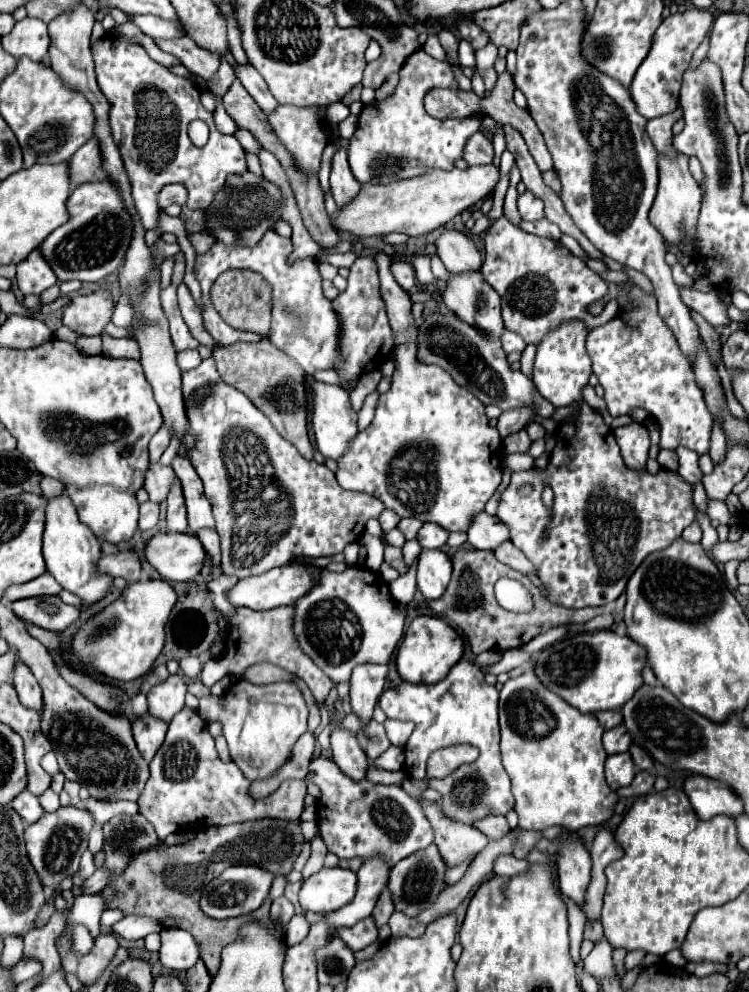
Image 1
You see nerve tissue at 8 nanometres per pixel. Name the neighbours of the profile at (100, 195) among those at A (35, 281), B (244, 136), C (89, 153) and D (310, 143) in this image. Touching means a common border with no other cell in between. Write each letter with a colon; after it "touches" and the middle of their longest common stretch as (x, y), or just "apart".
A: touches (48, 265)
B: apart
C: touches (88, 182)
D: apart

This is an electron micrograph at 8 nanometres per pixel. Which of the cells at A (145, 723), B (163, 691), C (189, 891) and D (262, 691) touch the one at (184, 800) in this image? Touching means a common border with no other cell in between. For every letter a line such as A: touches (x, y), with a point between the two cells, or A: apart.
A: touches (161, 744)
B: touches (175, 714)
C: touches (248, 820)
D: touches (240, 770)

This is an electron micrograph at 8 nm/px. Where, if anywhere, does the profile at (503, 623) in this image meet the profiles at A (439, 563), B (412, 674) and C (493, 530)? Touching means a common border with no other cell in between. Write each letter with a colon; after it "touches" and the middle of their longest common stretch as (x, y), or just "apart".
A: touches (448, 583)
B: touches (451, 624)
C: touches (480, 549)

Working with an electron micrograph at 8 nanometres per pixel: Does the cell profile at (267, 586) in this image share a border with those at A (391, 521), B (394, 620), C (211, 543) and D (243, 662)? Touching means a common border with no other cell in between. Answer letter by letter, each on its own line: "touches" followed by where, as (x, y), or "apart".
A: apart
B: touches (309, 588)
C: apart
D: touches (264, 609)

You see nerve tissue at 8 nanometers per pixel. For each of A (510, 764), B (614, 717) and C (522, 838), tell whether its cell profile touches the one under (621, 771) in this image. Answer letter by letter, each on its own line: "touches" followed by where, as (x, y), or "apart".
A: touches (605, 776)
B: apart
C: apart

